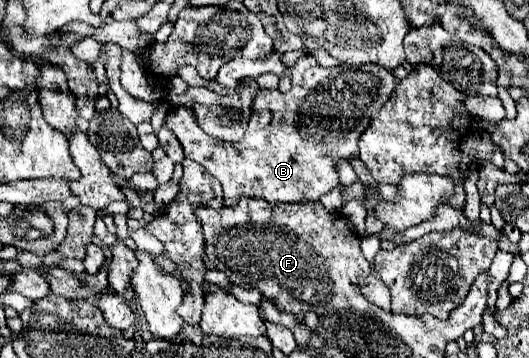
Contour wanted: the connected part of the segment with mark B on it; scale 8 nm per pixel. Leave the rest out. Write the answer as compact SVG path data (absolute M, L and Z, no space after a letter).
M305 56L291 66L293 88L287 94L281 94L279 90L259 90L253 100L249 128L241 140L227 142L207 136L195 124L193 112L183 106L177 106L169 112L165 126L183 144L185 158L199 162L211 176L215 176L223 184L225 206L235 206L241 196L265 196L265 200L269 202L319 200L323 194L331 192L341 184L339 172L335 168L337 160L351 160L359 156L357 142L361 138L361 132L367 130L371 114L383 108L383 102L391 98L391 92L395 92L397 82L399 78L393 74L393 70L377 64L339 64L335 68L325 68L315 60L315 56Z

